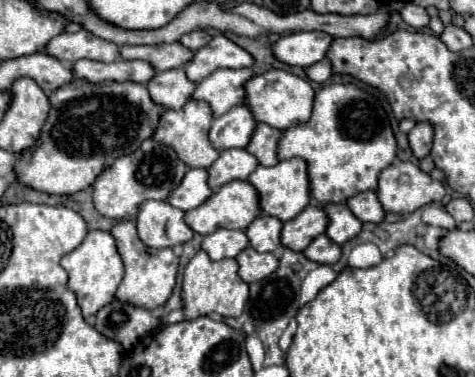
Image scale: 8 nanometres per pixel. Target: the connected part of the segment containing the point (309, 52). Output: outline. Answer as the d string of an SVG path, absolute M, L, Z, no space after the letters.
M295 32L275 42L275 56L289 66L311 66L321 62L333 42L327 32Z

